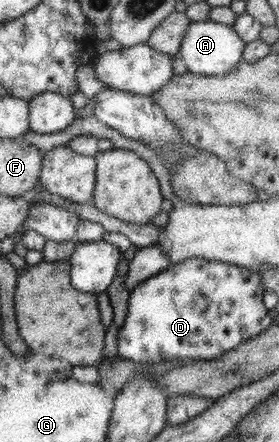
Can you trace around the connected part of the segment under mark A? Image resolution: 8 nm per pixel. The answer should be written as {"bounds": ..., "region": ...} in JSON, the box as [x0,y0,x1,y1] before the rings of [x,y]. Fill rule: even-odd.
{"bounds":[180,19,245,76],"region":[[[209,19],[191,22],[185,30],[180,43],[181,57],[188,71],[200,76],[218,76],[229,73],[239,63],[243,62],[245,43],[239,34],[228,25]]]}

